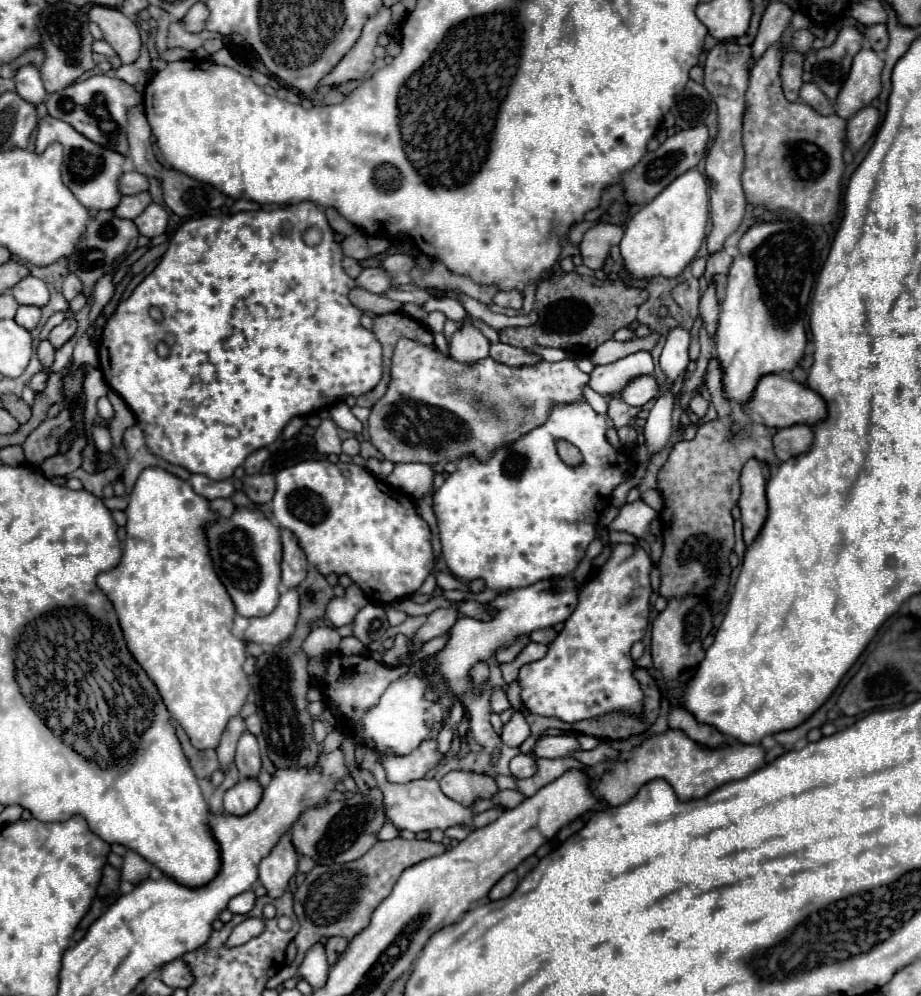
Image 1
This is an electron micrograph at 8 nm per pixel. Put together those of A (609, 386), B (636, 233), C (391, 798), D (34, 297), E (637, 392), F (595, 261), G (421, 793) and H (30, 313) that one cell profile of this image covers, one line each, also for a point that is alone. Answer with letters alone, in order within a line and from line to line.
A
B
C G
D
E
F
H

